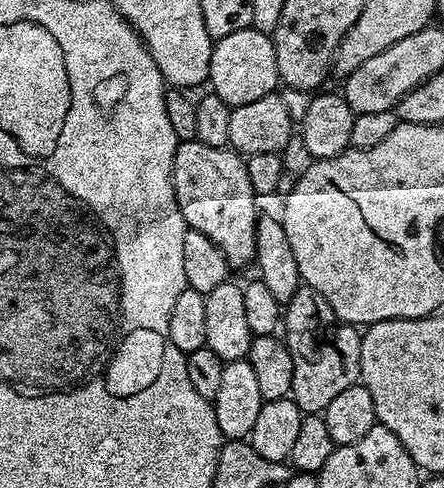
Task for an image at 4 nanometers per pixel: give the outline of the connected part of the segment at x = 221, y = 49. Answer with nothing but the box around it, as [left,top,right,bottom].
[209,28,279,108]

